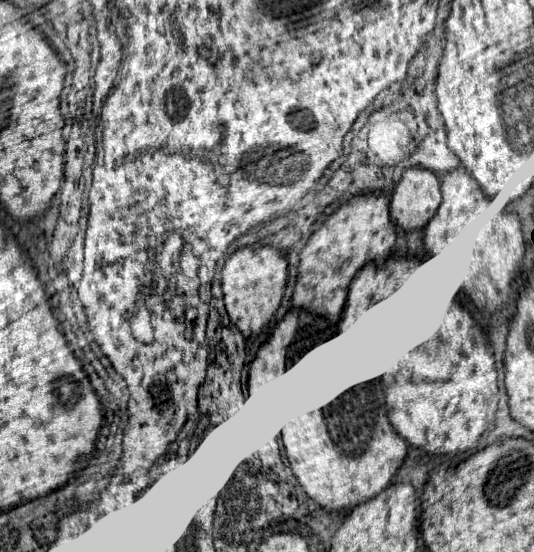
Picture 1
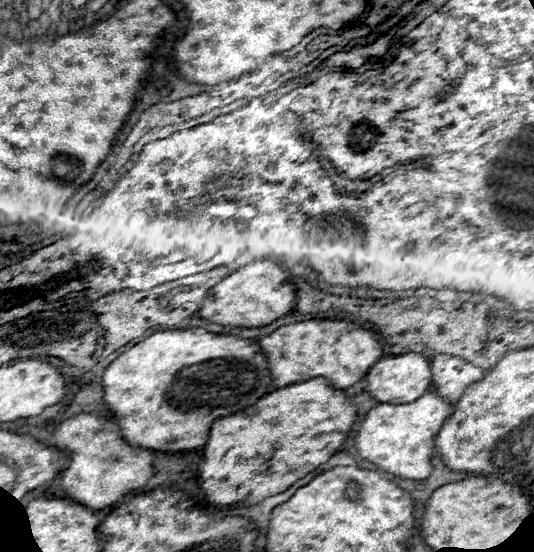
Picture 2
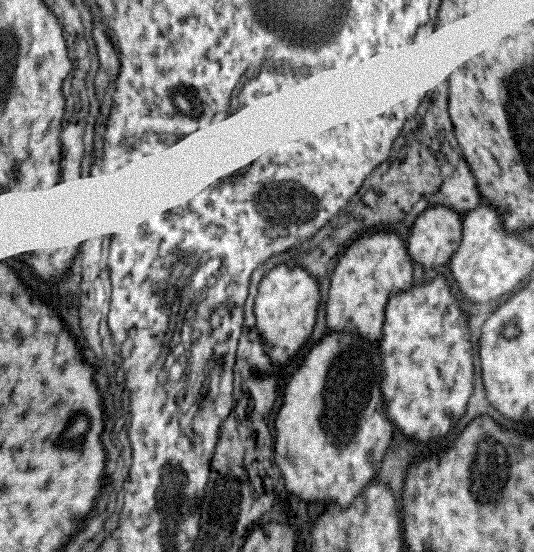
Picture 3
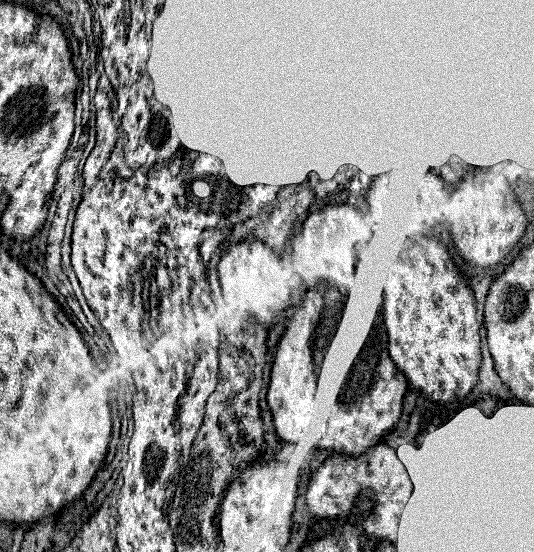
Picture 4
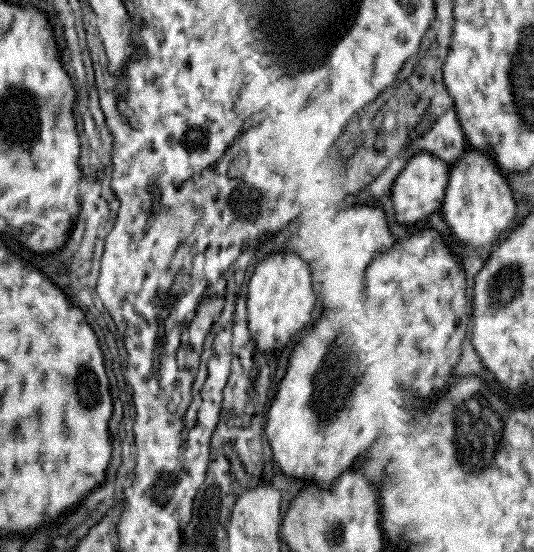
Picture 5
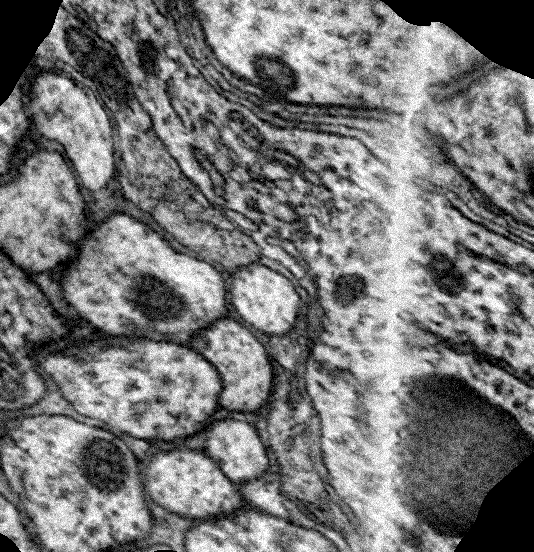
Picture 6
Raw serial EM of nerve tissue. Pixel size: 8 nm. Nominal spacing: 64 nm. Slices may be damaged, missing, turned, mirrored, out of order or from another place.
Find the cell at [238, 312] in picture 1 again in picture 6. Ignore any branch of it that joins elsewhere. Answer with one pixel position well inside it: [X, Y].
[267, 302]

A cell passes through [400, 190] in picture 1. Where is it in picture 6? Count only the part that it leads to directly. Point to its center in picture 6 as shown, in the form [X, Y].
[233, 444]

